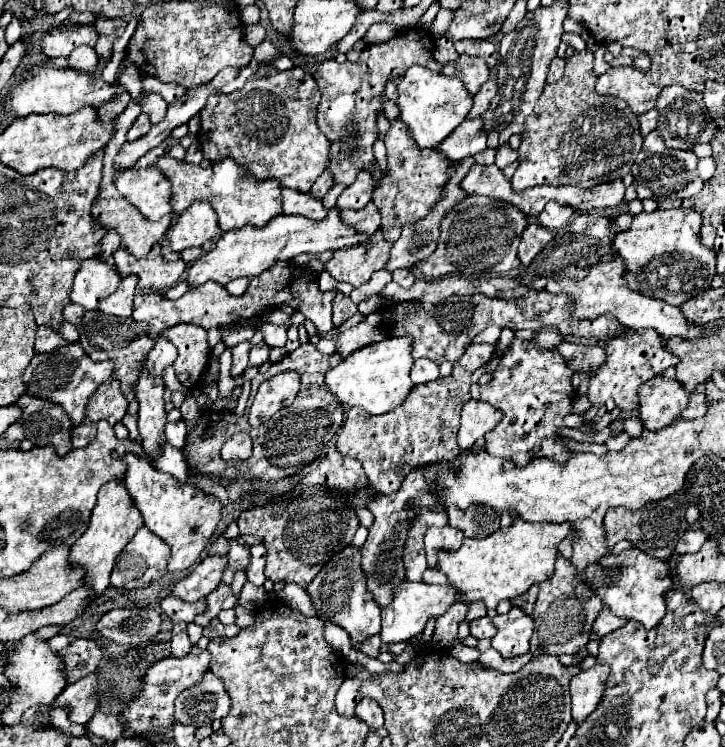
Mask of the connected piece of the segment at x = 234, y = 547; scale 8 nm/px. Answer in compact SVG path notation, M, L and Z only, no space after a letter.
M229 539L229 565L233 567L233 571L237 569L247 569L247 559L249 559L249 549L245 545L241 545L237 539Z

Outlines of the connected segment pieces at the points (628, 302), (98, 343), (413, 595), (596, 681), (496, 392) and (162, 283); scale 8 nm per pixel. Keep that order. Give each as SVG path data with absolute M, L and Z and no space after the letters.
M607 253L599 259L599 263L595 263L595 267L587 267L585 279L581 279L581 281L577 281L577 279L549 281L545 291L553 293L553 295L567 295L571 299L571 305L573 305L571 317L577 317L577 319L597 319L601 315L613 315L621 325L625 325L629 329L635 329L635 331L655 329L663 339L671 339L671 337L697 339L703 335L701 327L689 325L685 321L679 307L673 307L661 299L645 297L637 291L631 291L621 279L623 271L625 271L623 259L619 259L617 253Z
M87 311L81 319L81 323L77 325L77 331L79 331L79 345L93 361L105 361L105 359L113 361L113 365L115 365L113 377L119 379L126 400L131 402L135 398L132 385L137 381L135 375L141 369L141 359L153 347L153 339L149 339L149 335L147 335L147 325L139 323L131 317L121 319L121 317L105 315L99 311Z
M403 581L399 587L395 587L395 595L387 607L381 609L381 641L385 643L397 643L397 641L409 641L417 633L425 629L425 621L433 615L439 617L447 607L451 607L457 601L457 591L447 585L427 585L427 583L413 583Z
M597 663L571 679L571 707L573 719L577 723L581 723L591 711L595 711L597 703L603 697L603 685L607 681L607 675L609 667Z
M513 339L497 369L491 373L491 381L481 387L481 401L487 401L503 413L499 425L485 435L485 449L519 467L525 467L531 457L551 457L557 463L565 463L571 449L557 441L557 429L563 427L563 417L571 413L571 401L575 397L571 375L573 371L567 369L561 355L535 349L529 341Z
M155 245L147 257L135 259L131 257L123 247L113 253L115 267L121 275L137 275L139 277L139 289L143 291L159 291L159 289L169 289L173 287L183 271L185 271L185 261L179 259L177 263L167 263L161 255L159 245Z

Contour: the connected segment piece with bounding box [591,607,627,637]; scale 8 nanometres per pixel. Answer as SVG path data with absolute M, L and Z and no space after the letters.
M603 607L601 613L599 613L597 619L595 619L595 625L593 625L591 633L597 635L597 637L603 637L603 635L607 635L607 633L623 627L625 623L627 623L627 619L621 619L621 617L617 617L617 615L613 615L607 607Z

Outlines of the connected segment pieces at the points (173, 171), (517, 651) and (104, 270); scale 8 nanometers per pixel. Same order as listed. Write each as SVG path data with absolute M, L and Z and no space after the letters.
M163 153L153 167L157 167L171 183L171 209L183 211L193 201L209 201L217 213L219 229L231 231L245 225L263 227L271 217L281 213L281 187L275 179L251 179L245 175L245 169L239 167L233 159L223 159L209 167L191 165L187 161L177 161L169 153Z
M511 607L509 613L497 615L493 625L497 627L497 635L491 643L503 657L517 657L529 651L533 619L521 607Z
M87 259L75 273L69 299L85 309L97 309L99 301L117 289L119 279L115 267L109 267L99 259Z

